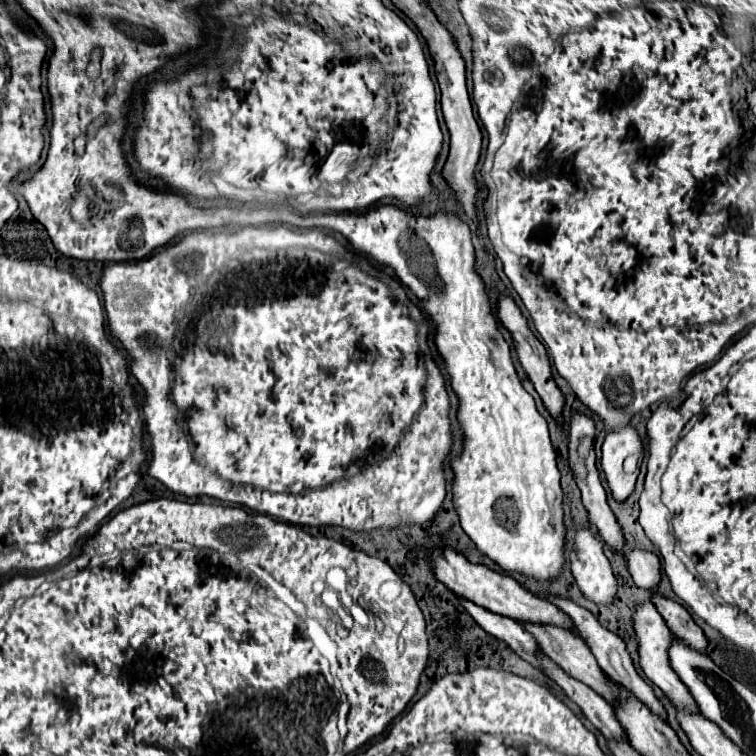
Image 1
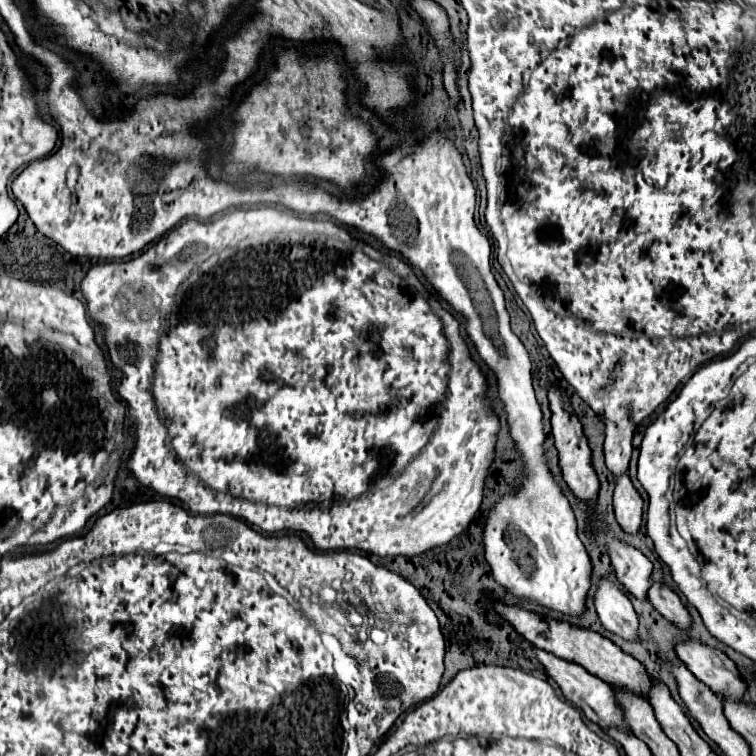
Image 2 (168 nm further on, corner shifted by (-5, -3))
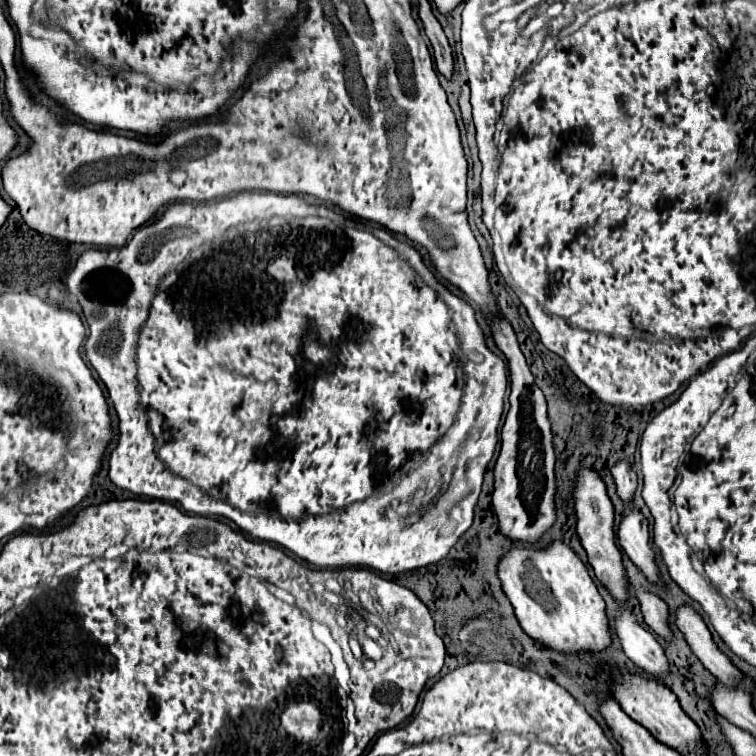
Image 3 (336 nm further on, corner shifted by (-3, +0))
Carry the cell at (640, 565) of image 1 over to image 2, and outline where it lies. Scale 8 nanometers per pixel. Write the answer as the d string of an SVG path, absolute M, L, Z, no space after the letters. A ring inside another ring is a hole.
M652 584L652 588L648 590L648 600L652 602L652 606L662 616L666 616L668 622L674 622L682 630L688 630L690 628L692 618L690 618L688 608L682 604L682 600L678 598L678 594L672 592L668 586Z

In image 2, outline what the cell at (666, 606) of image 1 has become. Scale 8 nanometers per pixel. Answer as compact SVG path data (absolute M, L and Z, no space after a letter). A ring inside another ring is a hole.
M688 638L676 646L676 654L700 682L708 684L716 696L724 696L724 692L728 692L732 700L744 700L746 684L736 664L724 652L710 648L700 640Z

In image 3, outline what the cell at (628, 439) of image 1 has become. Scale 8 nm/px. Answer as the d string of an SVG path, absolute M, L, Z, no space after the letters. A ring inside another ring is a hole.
M636 507L624 509L618 529L618 539L624 553L640 567L646 579L660 583L658 567L654 563L654 553L648 543L648 519L644 519L644 515Z

